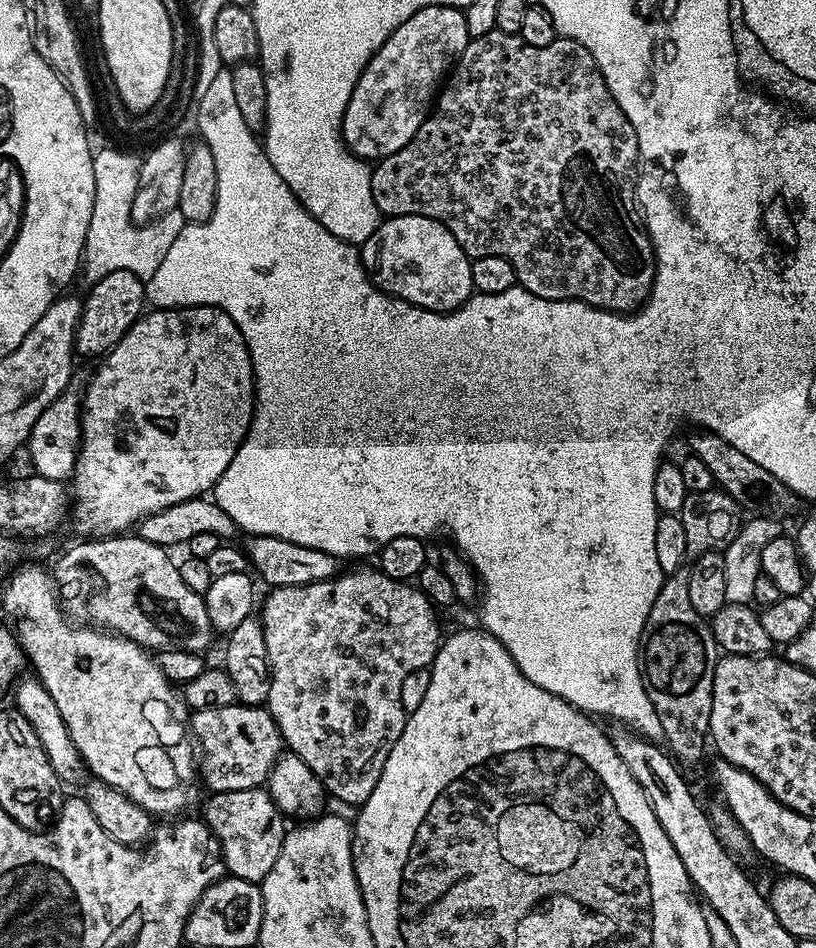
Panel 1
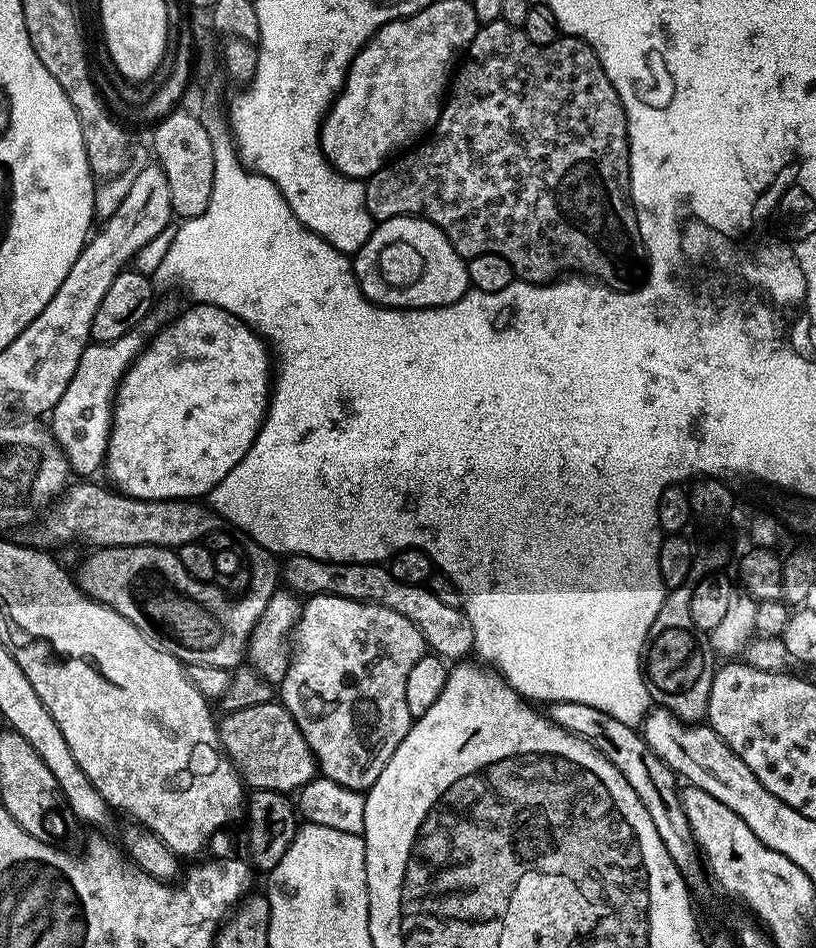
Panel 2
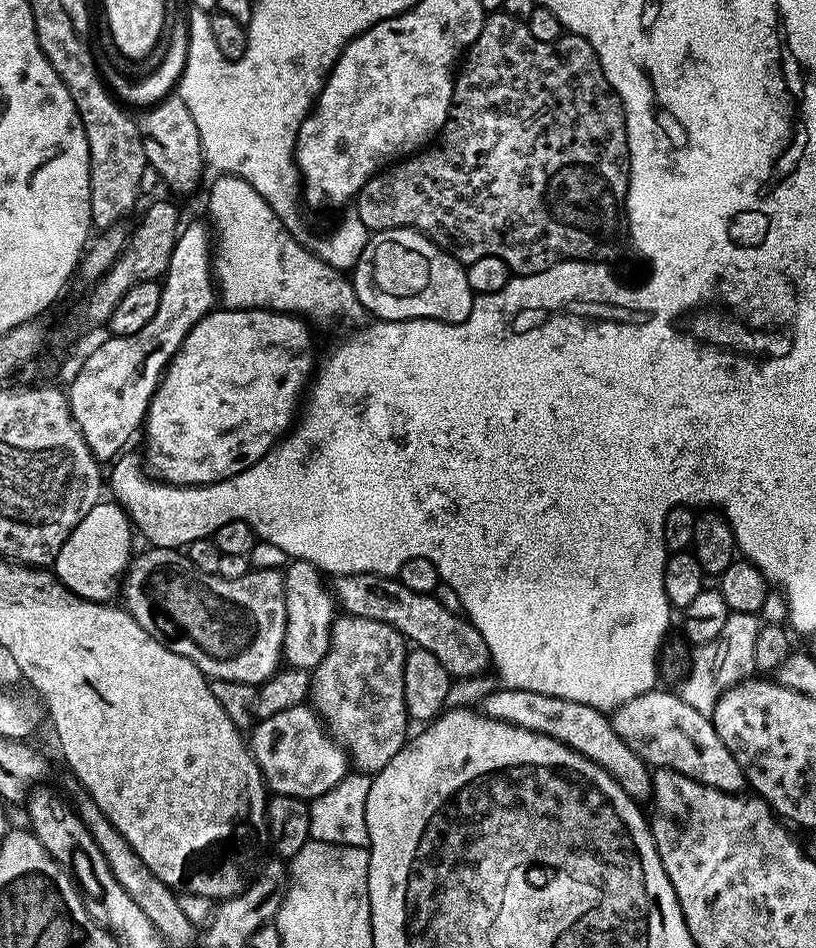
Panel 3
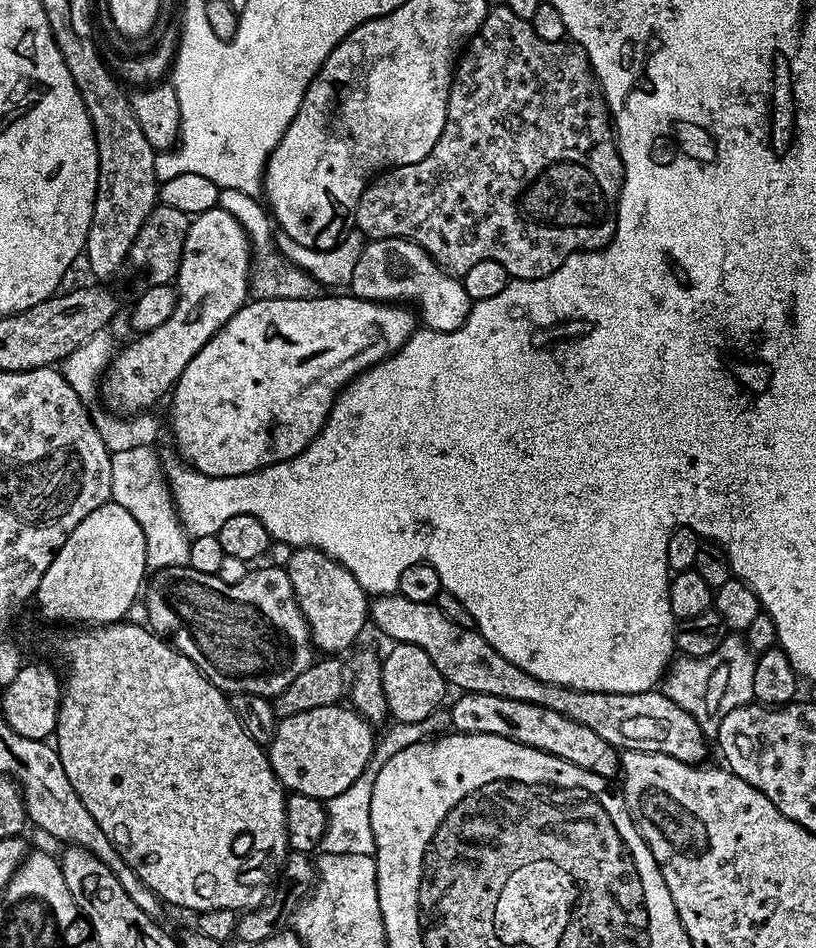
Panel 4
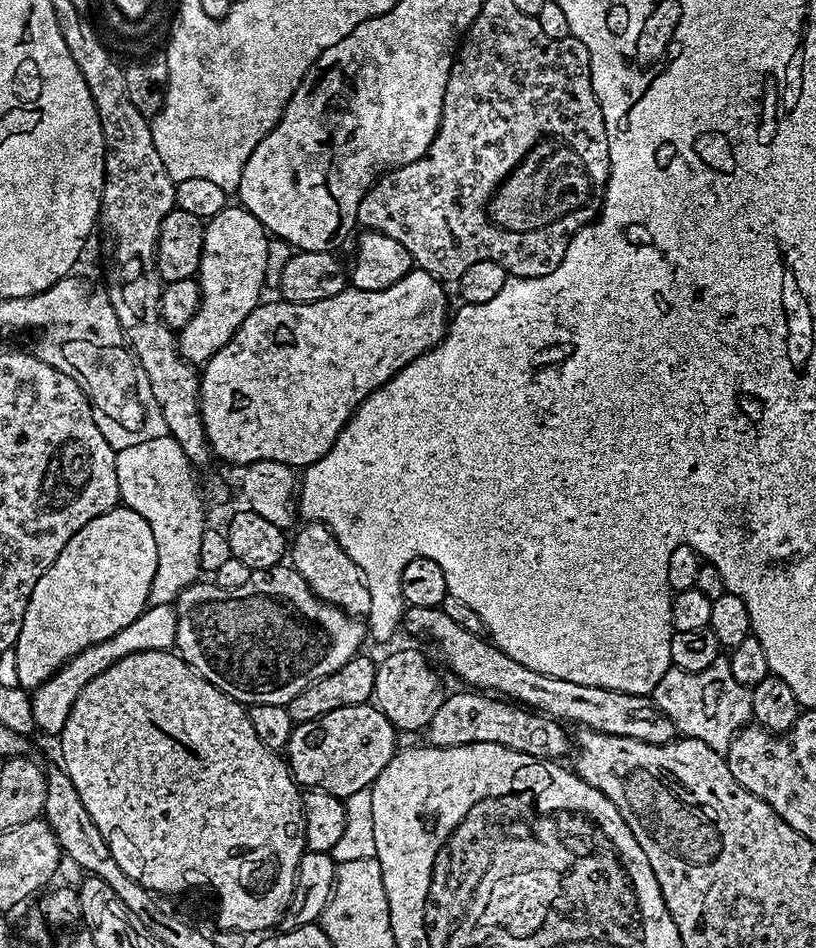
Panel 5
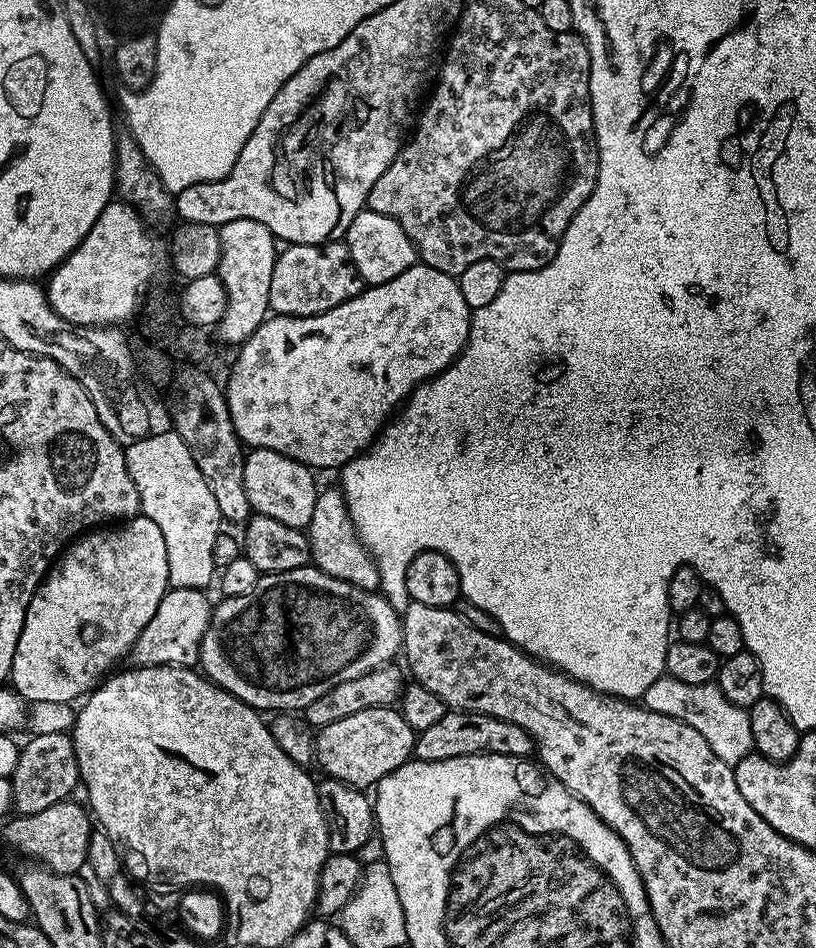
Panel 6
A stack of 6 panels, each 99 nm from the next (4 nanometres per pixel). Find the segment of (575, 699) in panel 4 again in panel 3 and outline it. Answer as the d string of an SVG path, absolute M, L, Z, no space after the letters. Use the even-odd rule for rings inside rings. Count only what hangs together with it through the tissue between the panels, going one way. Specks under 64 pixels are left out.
M378 574L337 576L331 581L330 591L347 615L386 622L394 626L394 630L398 630L405 641L430 650L430 654L434 654L434 658L446 666L449 676L482 676L489 671L488 647L482 634L478 634L478 630L464 616L450 614L446 606L436 601L435 595L415 592L402 586L398 578ZM653 690L638 698L630 698L630 702L614 709L610 719L618 738L622 738L622 742L626 742L626 746L630 746L630 750L638 753L649 765L657 764L655 766L657 769L677 772L694 782L723 792L743 793L746 788L744 769L734 758L734 754L730 754L726 742L718 738L718 730L712 724L711 719L703 716L698 710L694 710L694 706L690 706L690 702L683 700L675 691L660 691Z

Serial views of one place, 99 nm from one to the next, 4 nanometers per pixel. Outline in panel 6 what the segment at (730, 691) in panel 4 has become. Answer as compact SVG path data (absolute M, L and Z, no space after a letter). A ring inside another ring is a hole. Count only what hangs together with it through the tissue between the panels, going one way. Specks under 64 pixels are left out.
M665 674L656 679L650 690L644 692L642 704L654 714L666 714L670 718L686 722L686 726L694 726L694 730L698 730L698 734L702 734L702 738L710 742L710 750L714 750L714 754L718 754L722 762L735 766L742 762L742 758L753 755L748 712L734 706L734 702L730 702L714 682L678 682L678 678Z

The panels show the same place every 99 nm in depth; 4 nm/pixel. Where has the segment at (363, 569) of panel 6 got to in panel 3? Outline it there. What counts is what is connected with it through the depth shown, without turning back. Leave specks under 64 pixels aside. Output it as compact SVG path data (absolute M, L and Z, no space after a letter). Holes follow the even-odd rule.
M292 560L289 568L283 569L284 593L286 594L286 634L284 635L283 659L293 668L314 669L320 665L328 653L328 643L332 641L332 624L338 615L338 604L334 599L325 573L305 560Z

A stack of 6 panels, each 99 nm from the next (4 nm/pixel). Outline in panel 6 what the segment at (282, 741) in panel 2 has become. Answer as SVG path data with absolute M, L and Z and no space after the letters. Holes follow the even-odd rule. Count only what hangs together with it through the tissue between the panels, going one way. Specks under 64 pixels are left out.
M395 707L358 710L358 714L330 722L330 726L315 733L315 763L320 764L325 777L368 790L408 761L413 755L417 735Z

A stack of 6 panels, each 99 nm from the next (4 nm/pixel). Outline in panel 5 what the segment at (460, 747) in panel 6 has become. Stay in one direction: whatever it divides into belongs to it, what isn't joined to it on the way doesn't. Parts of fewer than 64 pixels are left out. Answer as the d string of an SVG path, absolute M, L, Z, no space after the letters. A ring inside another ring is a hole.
M480 690L460 691L464 692L456 692L453 696L452 693L445 695L442 706L438 706L434 718L430 718L426 740L431 747L449 748L474 742L494 742L498 746L525 752L539 760L556 762L564 758L560 756L567 752L569 755L570 732L568 736L569 729L561 721Z

